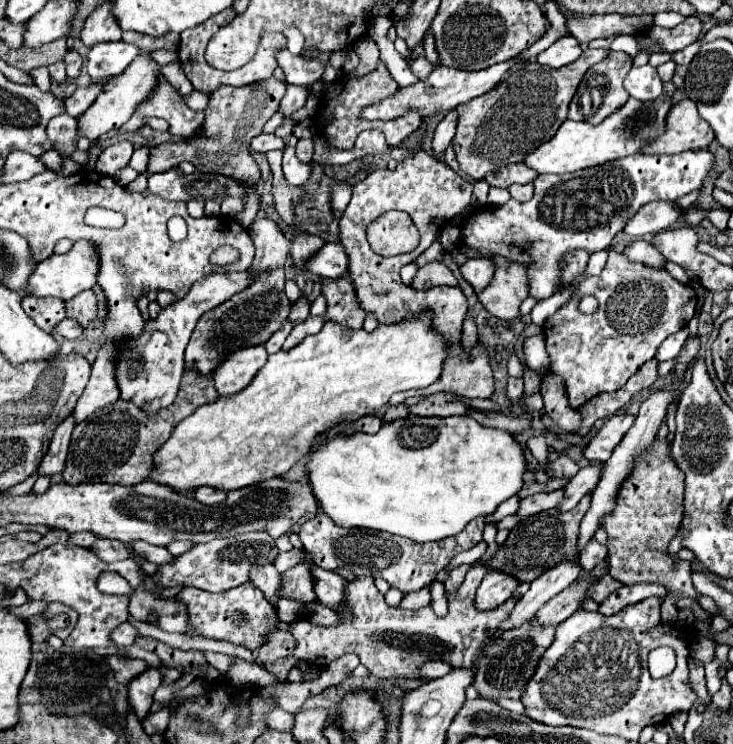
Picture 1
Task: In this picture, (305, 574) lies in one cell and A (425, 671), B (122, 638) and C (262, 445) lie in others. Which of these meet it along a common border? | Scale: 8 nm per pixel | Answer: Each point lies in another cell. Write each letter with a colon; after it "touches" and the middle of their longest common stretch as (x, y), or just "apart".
A: apart
B: apart
C: apart

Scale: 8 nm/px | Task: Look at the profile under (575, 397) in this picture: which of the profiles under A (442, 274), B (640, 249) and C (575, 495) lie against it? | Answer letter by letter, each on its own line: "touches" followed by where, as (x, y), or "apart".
A: apart
B: touches (641, 262)
C: apart

